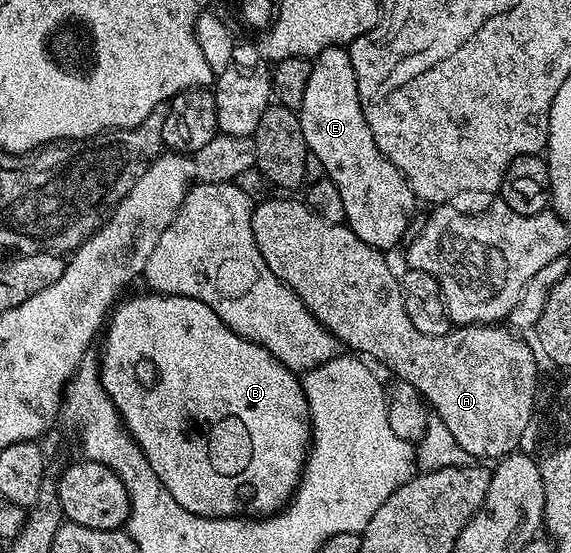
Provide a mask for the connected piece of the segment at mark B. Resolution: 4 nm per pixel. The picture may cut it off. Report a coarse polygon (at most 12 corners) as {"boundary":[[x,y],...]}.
{"boundary":[[120,300],[101,376],[165,491],[274,515],[302,380],[205,303]]}

